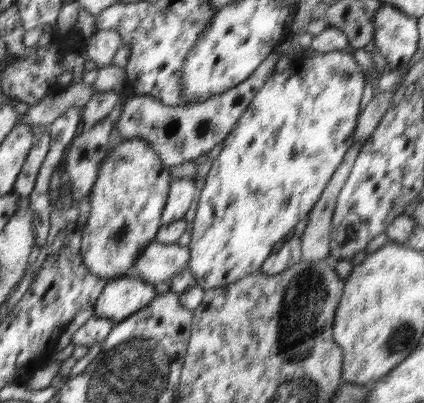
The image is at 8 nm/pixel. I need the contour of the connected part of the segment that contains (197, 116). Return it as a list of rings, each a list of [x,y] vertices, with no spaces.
[[[273,53],[263,60],[258,69],[243,83],[204,102],[169,106],[150,96],[129,96],[122,103],[123,107],[115,120],[115,131],[119,131],[123,139],[147,140],[167,168],[195,161],[200,156],[211,153],[216,145],[222,144],[245,113],[245,108],[253,96],[265,85],[265,81],[276,73],[275,64],[280,57],[281,54]]]

